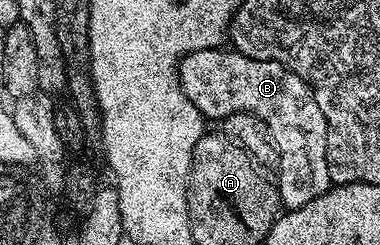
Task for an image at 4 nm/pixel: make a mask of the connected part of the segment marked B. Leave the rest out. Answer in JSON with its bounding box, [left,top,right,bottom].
[178,48,332,210]

